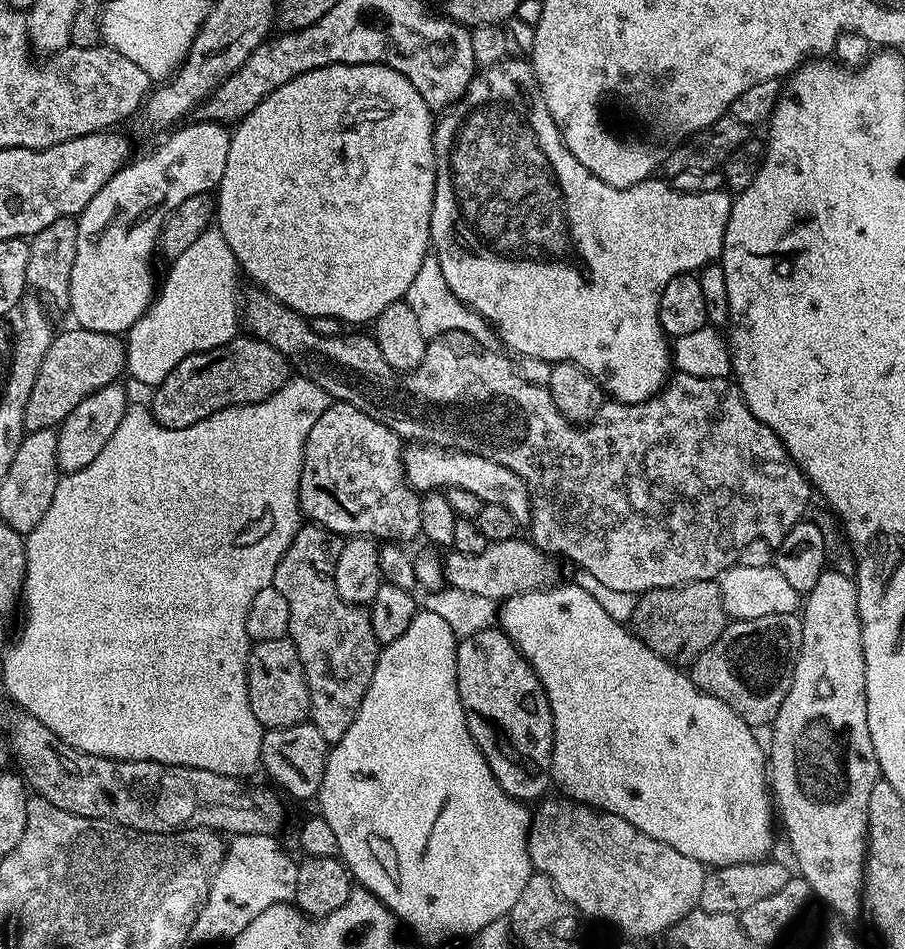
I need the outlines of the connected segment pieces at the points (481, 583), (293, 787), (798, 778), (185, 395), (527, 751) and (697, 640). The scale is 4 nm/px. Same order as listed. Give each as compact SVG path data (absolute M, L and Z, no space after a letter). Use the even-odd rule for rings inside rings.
M520 539L503 540L497 544L489 543L488 547L478 554L449 551L449 556L445 555L442 560L447 587L479 594L497 602L503 602L510 596L519 596L521 592L534 592L545 587L552 576L553 561L549 553L541 552L531 539Z
M311 722L269 728L262 738L260 763L263 771L268 771L269 778L273 780L271 783L281 793L289 792L296 800L308 800L319 793L329 751L330 745L326 742L326 738L322 738L318 726L314 726Z
M826 570L814 590L802 600L802 646L794 678L775 720L770 725L770 792L778 816L784 819L788 844L796 855L799 875L810 885L815 899L829 904L840 918L862 912L864 861L868 855L870 790L881 779L880 764L870 742L866 710L866 662L862 654L862 626L858 618L856 582L844 572Z
M240 334L214 350L182 358L162 383L155 385L156 393L150 401L152 416L167 428L189 428L194 422L210 418L210 414L218 414L218 410L262 402L289 379L290 365L286 357L255 336Z
M491 626L478 633L463 637L456 645L456 681L458 694L464 703L464 713L470 734L482 750L498 786L515 800L536 802L550 788L552 775L552 715L550 702L544 693L538 674L526 662L516 644L499 627Z
M695 580L679 588L655 588L637 599L630 621L631 631L666 662L691 666L722 634L730 618L722 606L722 594L716 580Z

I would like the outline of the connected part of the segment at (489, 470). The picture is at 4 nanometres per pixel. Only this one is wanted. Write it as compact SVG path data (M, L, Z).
M409 443L404 448L404 479L421 494L449 488L470 490L470 494L474 494L483 503L502 506L520 526L527 525L532 518L532 497L529 496L528 488L522 482L522 478L518 478L518 474L514 474L514 470L506 470L506 466L498 466L498 462L490 462L490 458L482 458L473 452L461 452L455 448L442 448L439 444Z

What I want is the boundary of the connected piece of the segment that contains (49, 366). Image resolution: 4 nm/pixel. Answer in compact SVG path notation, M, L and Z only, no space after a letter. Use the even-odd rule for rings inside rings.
M72 326L69 332L57 331L52 337L50 350L42 358L42 370L34 378L34 390L30 390L30 402L26 402L24 427L28 432L52 428L90 394L102 390L102 386L115 384L121 379L128 363L125 341L114 334L102 334Z

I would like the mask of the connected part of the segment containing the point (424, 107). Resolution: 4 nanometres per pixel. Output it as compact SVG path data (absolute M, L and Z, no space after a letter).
M335 64L298 74L286 86L278 86L244 120L231 129L230 154L226 154L226 170L214 192L216 201L215 223L226 238L226 246L234 254L243 275L256 283L259 291L266 292L290 310L305 318L321 316L324 320L341 320L344 324L368 324L380 317L386 306L404 300L410 284L422 262L430 254L430 214L434 206L436 185L436 137L434 135L434 110L410 86L398 70L385 64Z

